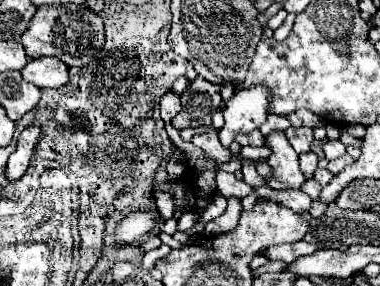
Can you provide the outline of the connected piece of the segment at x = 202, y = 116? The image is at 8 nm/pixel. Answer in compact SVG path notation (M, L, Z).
M196 76L188 84L188 88L180 94L182 98L182 112L172 120L174 128L188 128L194 120L208 120L210 114L220 104L220 86Z

